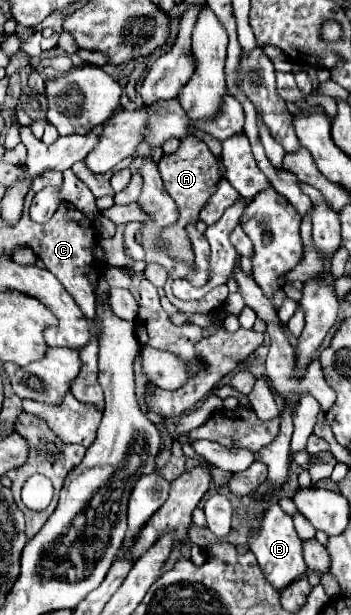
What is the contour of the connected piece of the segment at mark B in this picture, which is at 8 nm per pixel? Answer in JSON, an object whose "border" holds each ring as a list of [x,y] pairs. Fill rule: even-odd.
{"border":[[[271,504],[267,508],[267,512],[263,514],[263,520],[261,520],[261,528],[251,538],[249,548],[255,555],[269,584],[273,584],[273,588],[279,592],[307,572],[307,564],[303,560],[303,542],[293,528],[293,518],[289,514],[285,514],[279,508],[279,504]]]}

